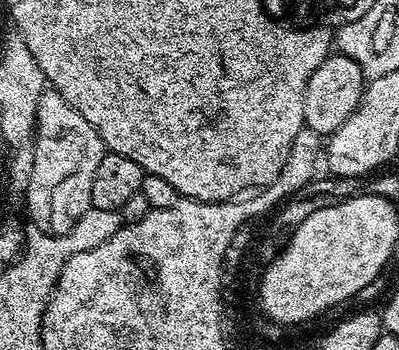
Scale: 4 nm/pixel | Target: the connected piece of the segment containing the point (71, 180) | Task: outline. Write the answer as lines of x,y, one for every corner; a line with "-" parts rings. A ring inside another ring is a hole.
47,88
40,96
40,104
36,104
36,120
32,143
35,148
35,159
31,180
24,193
26,214
30,217
29,225
45,234
67,234
74,226
74,220
92,207
92,180
96,180
96,168
100,168
100,160
107,154
106,145
100,140
96,128
80,116
53,88

